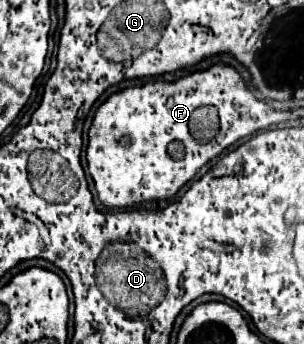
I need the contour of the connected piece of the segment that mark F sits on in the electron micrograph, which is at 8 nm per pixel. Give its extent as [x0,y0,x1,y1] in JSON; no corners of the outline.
[87,65,287,209]

